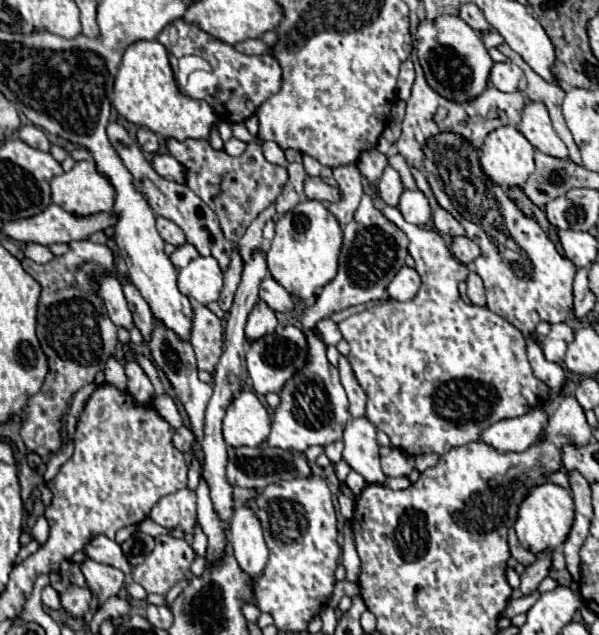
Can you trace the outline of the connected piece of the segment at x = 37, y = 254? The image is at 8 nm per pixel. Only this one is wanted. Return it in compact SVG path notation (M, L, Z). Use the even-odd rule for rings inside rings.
M27 244L25 256L31 258L33 262L37 262L37 264L47 264L53 258L51 250L47 246L41 246L41 244Z

